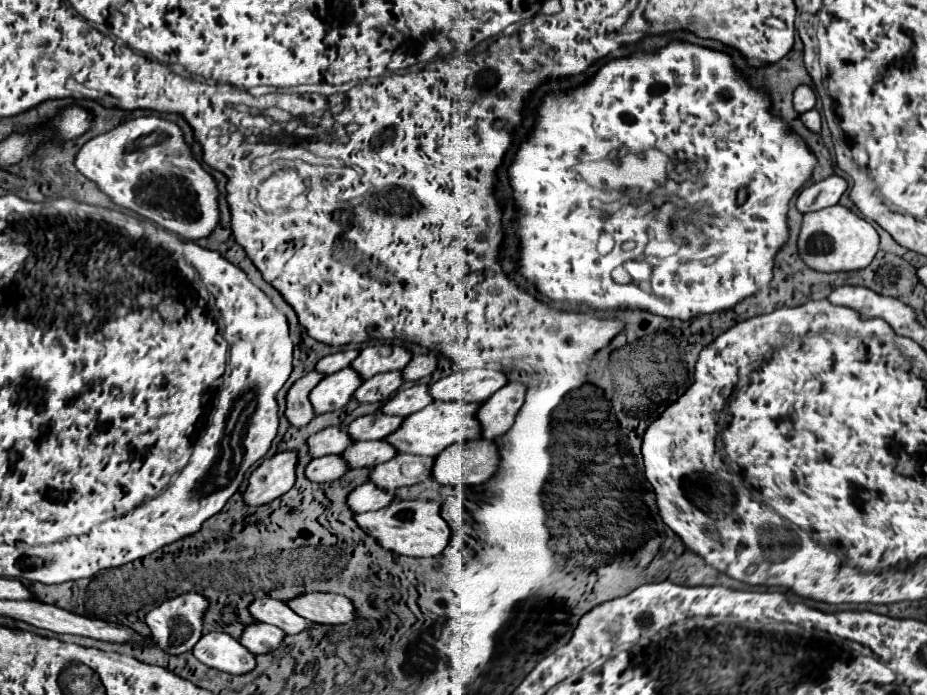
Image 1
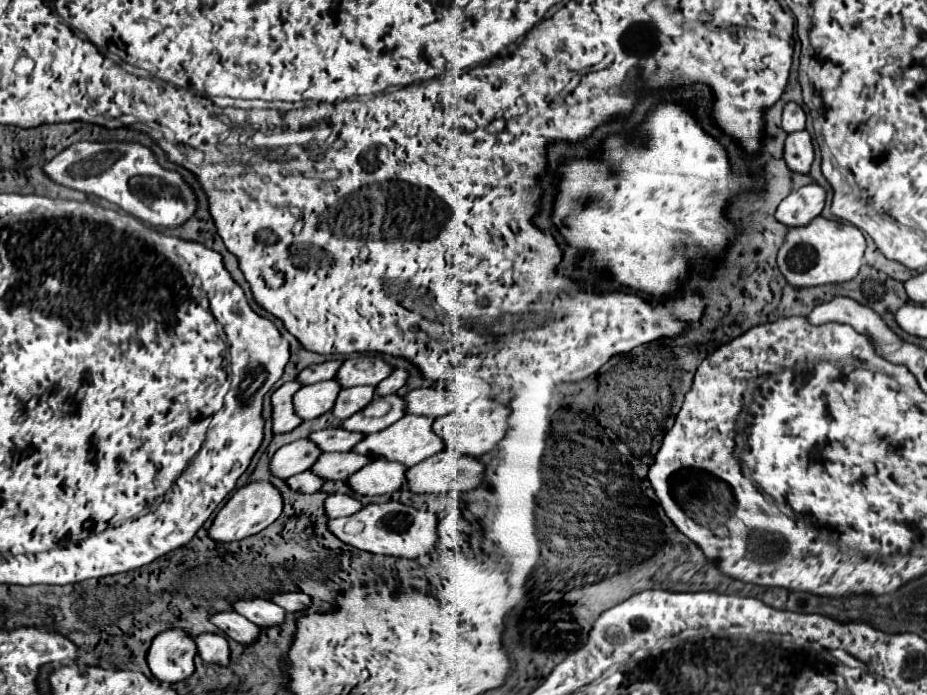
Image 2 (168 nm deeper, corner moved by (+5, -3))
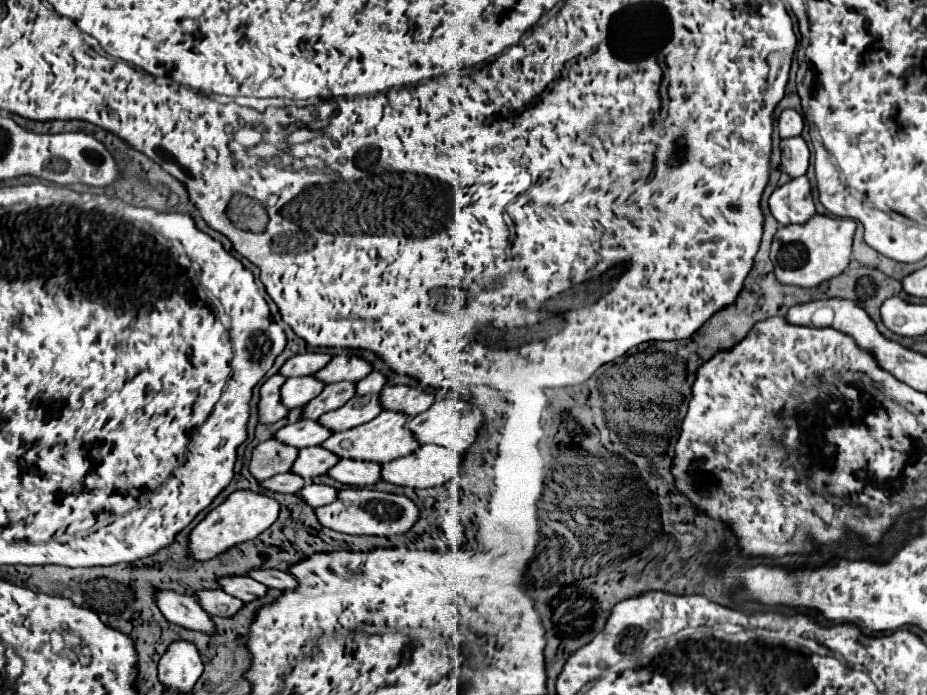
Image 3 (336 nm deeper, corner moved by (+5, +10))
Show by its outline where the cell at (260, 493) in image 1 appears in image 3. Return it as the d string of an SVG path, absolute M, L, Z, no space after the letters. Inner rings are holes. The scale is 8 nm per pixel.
M237 490L225 498L223 504L213 508L189 534L189 550L195 560L215 558L217 554L225 552L227 548L253 540L263 530L267 530L279 516L279 502L267 494L251 492L251 490Z

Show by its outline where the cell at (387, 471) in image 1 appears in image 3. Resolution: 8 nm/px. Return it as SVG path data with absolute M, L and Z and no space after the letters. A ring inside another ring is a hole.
M343 458L339 464L335 464L335 468L331 468L329 476L347 486L373 486L381 480L381 464Z

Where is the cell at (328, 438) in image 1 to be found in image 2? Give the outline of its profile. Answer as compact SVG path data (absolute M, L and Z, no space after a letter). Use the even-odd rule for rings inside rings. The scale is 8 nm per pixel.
M299 439L289 445L283 445L271 457L269 471L271 471L271 475L275 475L279 479L289 479L297 473L307 471L317 461L319 455L321 455L321 451L317 445L313 445L307 439Z

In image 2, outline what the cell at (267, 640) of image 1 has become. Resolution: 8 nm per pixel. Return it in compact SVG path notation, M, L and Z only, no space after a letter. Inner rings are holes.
M223 611L223 613L215 613L215 617L211 617L211 623L221 629L225 635L229 635L233 641L237 643L251 643L259 637L259 627L255 627L249 619L245 619L243 615L235 613L235 611Z

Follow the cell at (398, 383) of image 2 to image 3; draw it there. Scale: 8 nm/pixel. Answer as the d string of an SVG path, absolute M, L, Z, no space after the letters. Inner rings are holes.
M373 370L369 376L365 376L363 380L357 382L357 394L363 396L363 394L375 394L375 392L381 392L381 388L387 384L387 376L383 372L377 372Z

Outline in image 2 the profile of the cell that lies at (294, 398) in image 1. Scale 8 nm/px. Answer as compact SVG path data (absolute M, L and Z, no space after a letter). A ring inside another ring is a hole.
M297 381L283 383L273 395L271 395L271 407L273 407L273 433L289 433L297 425L301 425L301 419L293 411L293 395L301 389Z

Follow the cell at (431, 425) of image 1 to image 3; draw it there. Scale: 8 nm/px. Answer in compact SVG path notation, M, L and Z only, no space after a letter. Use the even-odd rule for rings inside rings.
M383 410L375 420L359 426L359 428L351 428L345 432L337 432L335 436L331 436L331 440L325 440L323 446L327 446L331 452L335 452L341 458L353 458L353 460L373 460L379 464L391 462L395 458L403 458L413 454L421 444L415 438L415 434L407 428L407 422L411 420L411 416L403 414L403 412L391 412L391 410Z

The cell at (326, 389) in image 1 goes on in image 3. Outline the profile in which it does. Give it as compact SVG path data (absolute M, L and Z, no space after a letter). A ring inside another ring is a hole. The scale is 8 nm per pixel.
M315 376L287 378L287 382L281 388L281 402L287 408L303 408L313 398L317 398L323 388L325 388L325 382L317 380Z

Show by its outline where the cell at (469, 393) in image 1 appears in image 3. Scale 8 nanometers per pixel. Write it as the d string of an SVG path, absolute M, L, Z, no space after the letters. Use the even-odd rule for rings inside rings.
M385 386L381 390L383 408L417 416L435 404L435 394L413 386Z

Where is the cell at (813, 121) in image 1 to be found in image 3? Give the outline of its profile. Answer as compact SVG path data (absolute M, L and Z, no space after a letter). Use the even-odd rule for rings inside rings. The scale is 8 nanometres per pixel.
M791 136L781 140L781 164L791 178L803 176L807 172L809 148L801 136Z

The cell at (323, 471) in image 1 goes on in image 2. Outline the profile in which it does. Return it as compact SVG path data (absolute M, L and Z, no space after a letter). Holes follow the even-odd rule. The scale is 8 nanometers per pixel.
M303 471L303 473L299 473L299 475L291 477L291 479L287 479L287 485L289 485L291 489L303 493L303 495L317 493L323 483L325 483L325 481L323 481L321 477L317 477L317 475L313 475L311 471Z

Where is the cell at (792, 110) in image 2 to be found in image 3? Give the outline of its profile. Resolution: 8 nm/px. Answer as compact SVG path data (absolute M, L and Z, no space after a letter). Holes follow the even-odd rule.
M785 108L781 112L781 116L777 118L777 124L779 124L779 134L781 138L787 138L787 136L797 136L801 134L803 130L803 116L801 112L793 110L793 108Z

